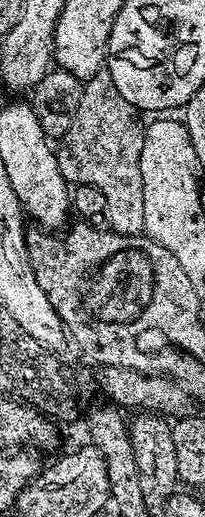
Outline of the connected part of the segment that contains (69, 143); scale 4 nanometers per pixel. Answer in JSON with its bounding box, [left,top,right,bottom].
[58,67,145,236]

